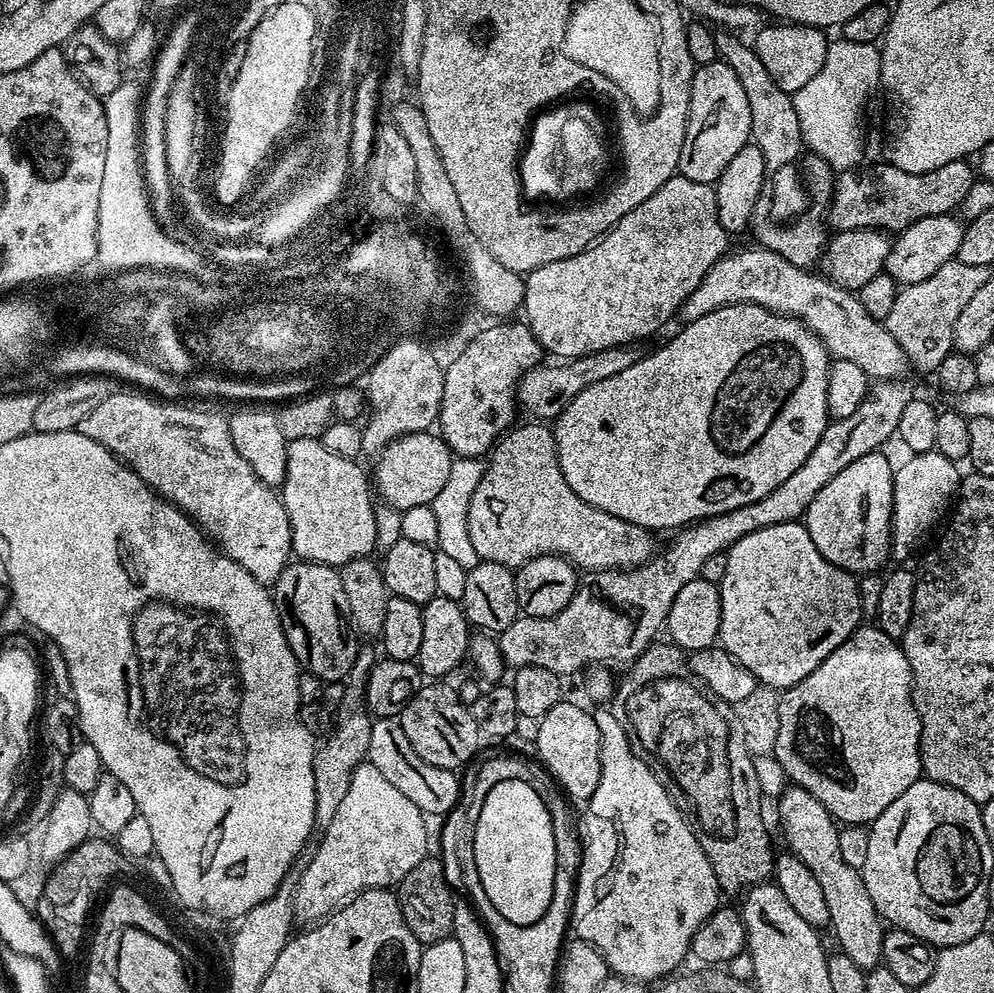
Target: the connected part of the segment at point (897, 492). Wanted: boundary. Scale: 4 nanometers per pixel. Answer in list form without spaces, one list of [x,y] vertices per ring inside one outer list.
[[[935,450],[917,452],[907,457],[904,465],[895,469],[892,481],[892,550],[891,559],[904,562],[908,555],[920,544],[920,539],[940,520],[940,515],[949,511],[957,495],[962,472],[959,472],[957,461],[946,458]]]

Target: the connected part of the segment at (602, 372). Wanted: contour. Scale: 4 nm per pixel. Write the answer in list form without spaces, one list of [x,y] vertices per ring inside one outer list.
[[[639,343],[623,344],[622,346],[610,346],[606,350],[594,350],[585,356],[577,356],[575,358],[565,359],[563,362],[552,362],[556,364],[541,363],[535,368],[528,369],[523,376],[520,377],[518,385],[518,404],[521,409],[524,408],[529,412],[529,417],[539,418],[544,422],[555,421],[557,416],[562,414],[562,410],[581,392],[586,390],[586,386],[594,386],[594,382],[602,382],[602,378],[610,378],[614,374],[622,374],[622,370],[634,366],[640,361],[642,349]]]

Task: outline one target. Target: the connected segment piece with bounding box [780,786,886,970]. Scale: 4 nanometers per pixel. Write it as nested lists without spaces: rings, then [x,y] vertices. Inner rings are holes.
[[[788,786],[780,796],[780,824],[784,827],[784,836],[788,839],[787,847],[818,878],[822,894],[826,897],[826,906],[830,909],[830,932],[836,935],[839,951],[854,962],[854,966],[871,970],[881,963],[882,942],[885,925],[882,923],[874,902],[870,902],[870,893],[864,885],[861,869],[846,866],[842,862],[842,853],[838,851],[837,821],[805,788]]]

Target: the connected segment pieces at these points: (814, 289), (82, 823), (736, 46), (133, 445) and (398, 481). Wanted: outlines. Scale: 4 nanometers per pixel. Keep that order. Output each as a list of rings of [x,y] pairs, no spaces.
[[[759,246],[751,247],[744,248],[741,252],[729,251],[721,256],[718,262],[714,262],[714,266],[708,271],[706,278],[702,278],[702,282],[698,282],[694,294],[690,294],[680,307],[679,315],[684,316],[685,321],[702,318],[702,314],[710,314],[722,306],[757,304],[771,312],[778,312],[781,316],[793,316],[796,320],[802,320],[804,325],[827,346],[829,353],[835,359],[857,363],[873,381],[894,380],[905,375],[903,372],[910,368],[910,361],[904,355],[902,346],[898,346],[898,342],[888,333],[887,327],[881,321],[879,324],[864,309],[864,304],[856,297],[859,295],[855,291],[838,287],[823,274],[794,266],[794,262],[786,262],[786,258],[782,258],[782,254],[778,254],[774,250],[766,250]]]
[[[64,787],[58,794],[58,798],[54,798],[54,806],[50,806],[50,814],[46,814],[46,818],[42,818],[42,822],[38,822],[38,826],[27,829],[30,864],[18,878],[10,883],[14,898],[18,898],[18,902],[22,902],[22,906],[36,909],[42,898],[42,890],[46,890],[46,878],[50,878],[52,867],[58,862],[62,862],[62,858],[66,858],[66,854],[70,854],[70,850],[74,850],[82,841],[89,839],[93,832],[94,825],[87,795],[73,788]]]
[[[728,30],[717,31],[716,55],[730,66],[730,70],[734,70],[734,74],[738,74],[738,82],[742,82],[746,102],[750,105],[751,143],[762,150],[766,166],[776,168],[777,165],[793,161],[806,148],[798,126],[797,111],[794,110],[790,93],[782,90],[782,86],[778,86],[774,78],[770,78],[766,66],[762,66],[762,58],[758,58],[755,47],[751,43],[743,44],[736,36],[739,35]]]
[[[118,390],[102,402],[91,414],[82,418],[79,431],[86,438],[106,446],[122,463],[134,469],[158,496],[187,514],[192,523],[225,552],[242,570],[254,574],[259,584],[275,585],[292,551],[292,527],[284,509],[284,501],[250,470],[250,462],[234,450],[227,419],[216,412],[187,408],[184,402],[169,402],[140,390]]]
[[[435,431],[406,434],[390,442],[383,452],[379,453],[380,488],[384,491],[383,499],[390,506],[405,510],[410,507],[431,505],[446,480],[451,477],[451,466],[454,457],[448,444]]]

